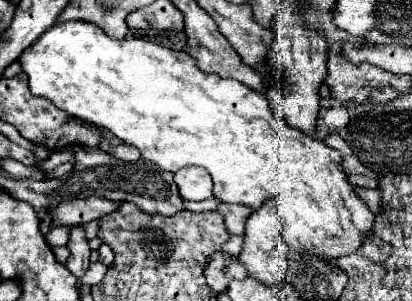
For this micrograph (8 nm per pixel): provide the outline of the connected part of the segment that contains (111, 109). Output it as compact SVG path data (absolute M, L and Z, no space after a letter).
M64 22L64 24L56 24L52 26L50 30L46 30L40 40L36 44L32 44L28 50L24 50L24 54L20 56L20 64L22 64L22 70L28 74L30 78L30 90L32 94L36 96L44 96L48 100L52 100L60 110L76 116L76 118L82 118L82 120L88 120L96 126L102 126L106 130L110 130L114 136L118 136L122 142L126 144L132 144L140 150L142 158L168 170L168 172L178 172L180 168L186 168L186 166L202 166L210 172L212 180L214 180L214 196L220 198L222 202L236 202L236 204L244 204L248 206L250 210L258 210L266 198L272 198L278 202L278 214L282 218L282 238L284 242L290 246L290 248L296 248L296 250L302 250L306 254L314 254L322 260L326 260L330 266L336 266L336 260L344 254L350 254L354 250L358 250L362 244L364 244L364 238L372 232L372 226L374 226L374 214L368 210L366 202L362 198L356 196L354 192L354 186L348 182L348 176L342 168L342 154L336 152L334 148L326 146L324 142L320 140L314 140L312 136L288 126L288 122L284 120L284 116L278 116L268 98L258 92L258 90L252 90L236 80L230 80L230 78L220 78L216 74L206 74L206 72L200 72L196 68L196 64L192 64L192 60L188 60L188 54L184 50L170 50L166 46L160 46L152 40L144 40L144 38L124 38L124 40L110 40L108 36L104 36L104 32L100 32L100 28L96 28L94 24L82 24L82 22Z

